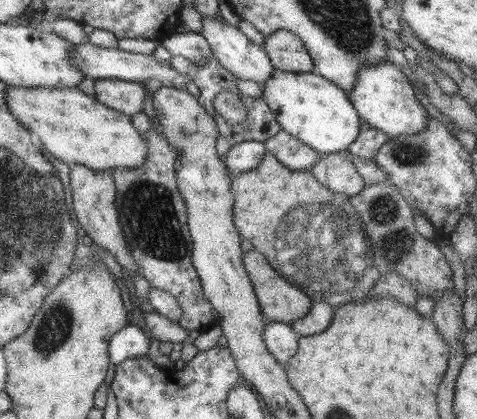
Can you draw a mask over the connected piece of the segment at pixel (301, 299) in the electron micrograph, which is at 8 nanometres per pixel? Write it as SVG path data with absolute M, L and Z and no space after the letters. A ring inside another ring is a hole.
M258 250L249 251L243 256L245 270L249 274L251 284L260 304L260 309L266 323L276 322L293 324L296 320L306 317L311 311L313 300L304 294L301 289L297 289L293 283L287 283L279 273L271 267L266 257Z

